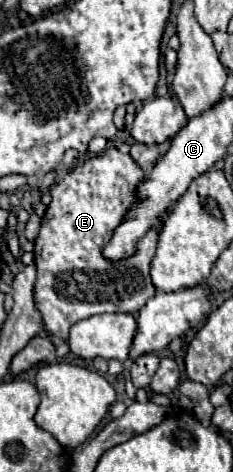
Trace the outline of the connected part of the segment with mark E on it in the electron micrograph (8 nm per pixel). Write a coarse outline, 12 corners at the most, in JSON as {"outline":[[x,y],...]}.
{"outline":[[111,146],[51,184],[35,304],[67,340],[155,296],[161,224],[103,258],[145,170]]}

